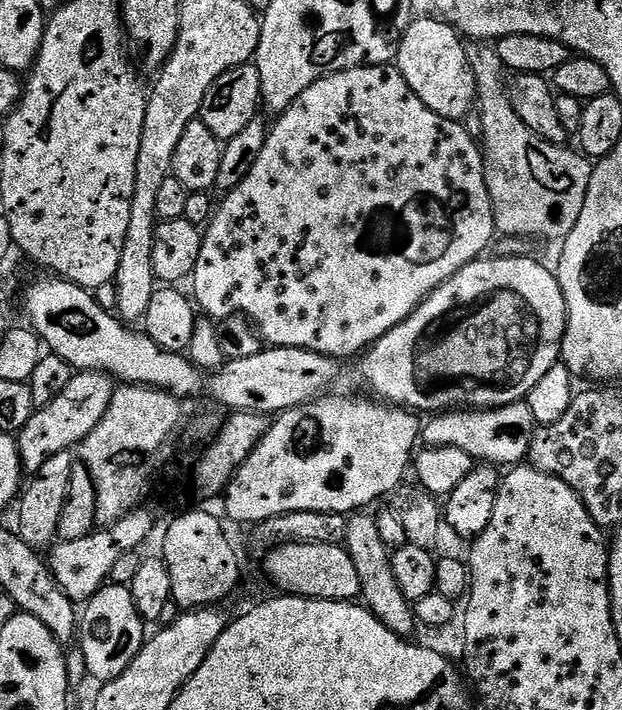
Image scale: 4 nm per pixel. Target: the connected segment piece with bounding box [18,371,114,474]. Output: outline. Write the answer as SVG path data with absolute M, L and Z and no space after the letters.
M81 372L73 375L70 386L54 398L44 408L33 412L30 422L18 433L20 445L20 462L25 473L31 474L42 470L46 458L59 452L75 449L102 422L102 414L106 414L106 406L110 406L110 398L114 391L114 381L103 372Z

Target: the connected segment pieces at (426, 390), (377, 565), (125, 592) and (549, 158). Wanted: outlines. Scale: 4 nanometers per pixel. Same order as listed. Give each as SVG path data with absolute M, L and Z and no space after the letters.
M528 254L502 256L499 258L481 258L472 260L458 274L451 276L442 286L438 286L423 302L408 315L390 334L386 334L380 341L373 344L355 361L356 372L360 380L369 388L373 397L393 406L409 409L417 414L439 414L453 410L479 410L481 408L501 408L507 404L518 404L527 401L530 390L538 386L540 379L545 376L561 359L564 347L564 331L568 325L568 311L564 295L560 289L557 273L552 272L544 264L531 260Z
M352 514L348 516L348 529L344 544L350 558L354 562L354 570L358 570L360 596L365 608L368 608L386 626L386 630L394 630L394 634L408 638L418 628L417 618L413 612L413 601L406 598L402 586L398 586L398 578L394 574L392 552L382 542L382 534L378 534L378 522L375 515Z
M108 582L99 588L83 605L78 620L78 646L86 658L89 677L99 682L118 678L142 650L146 639L144 628L146 622L138 614L138 606L134 606L131 587Z
M468 40L464 49L474 70L476 103L482 122L479 139L484 154L484 177L492 199L497 233L504 238L541 236L544 240L563 242L582 215L586 190L590 190L593 161L579 151L571 152L564 144L551 144L538 138L538 134L514 114L506 80L504 84L506 69L495 47Z

